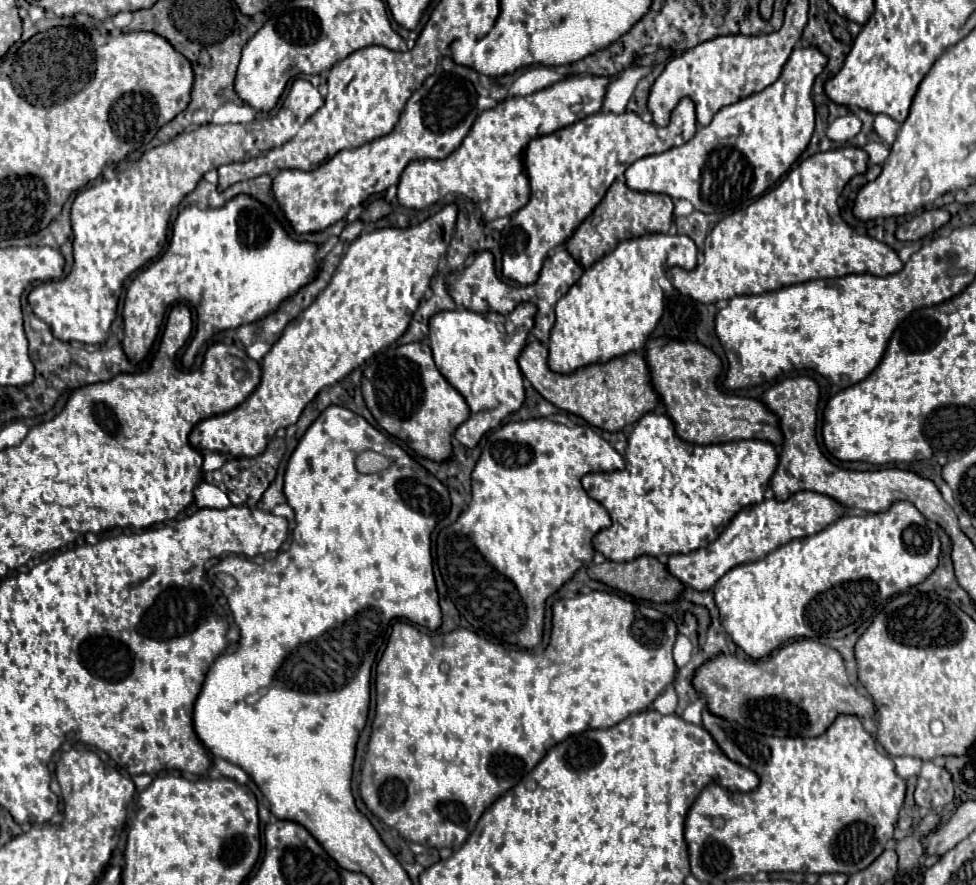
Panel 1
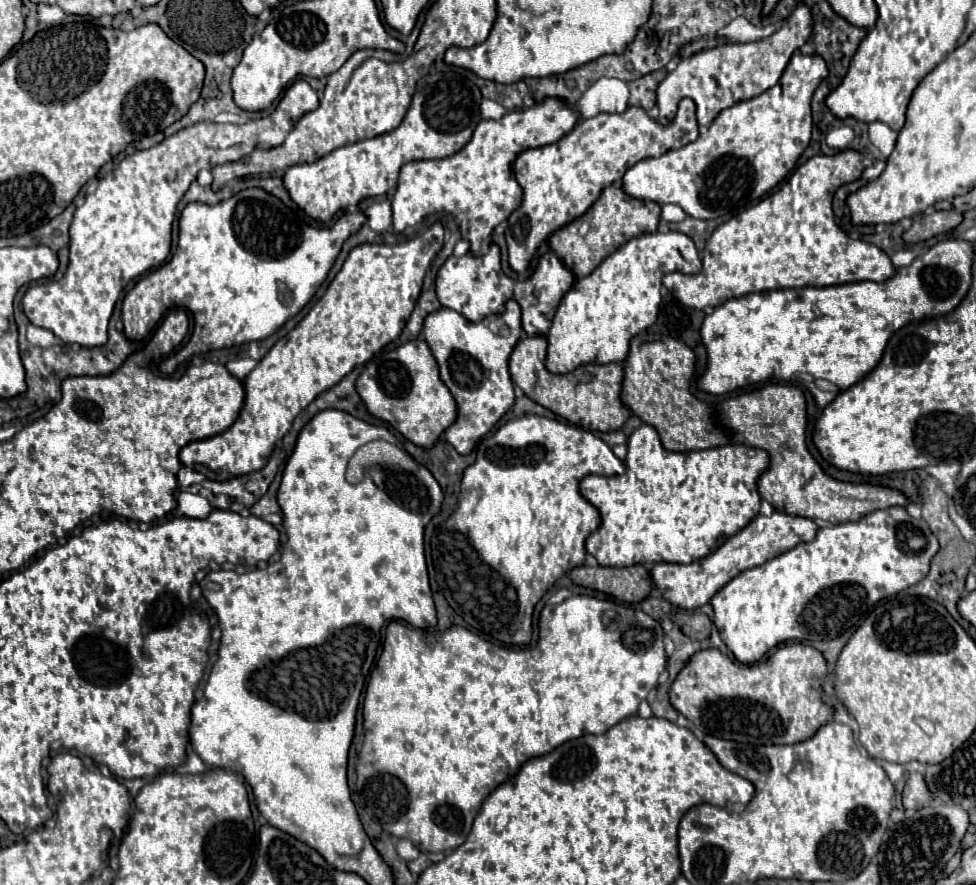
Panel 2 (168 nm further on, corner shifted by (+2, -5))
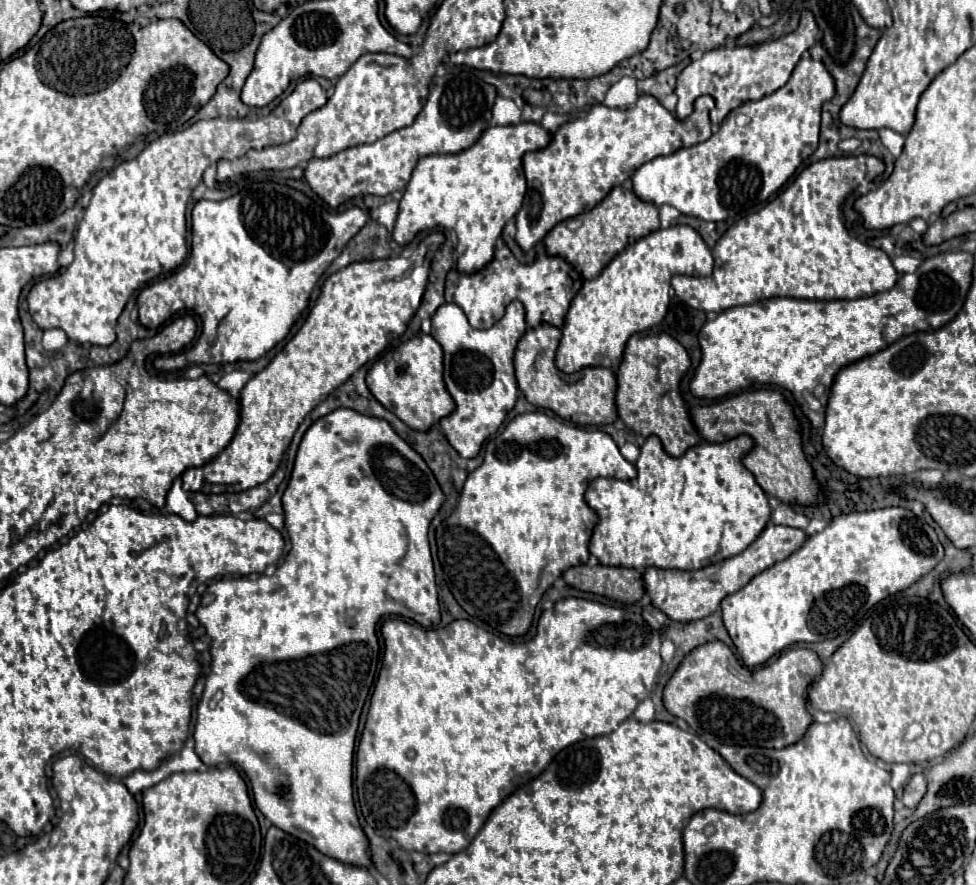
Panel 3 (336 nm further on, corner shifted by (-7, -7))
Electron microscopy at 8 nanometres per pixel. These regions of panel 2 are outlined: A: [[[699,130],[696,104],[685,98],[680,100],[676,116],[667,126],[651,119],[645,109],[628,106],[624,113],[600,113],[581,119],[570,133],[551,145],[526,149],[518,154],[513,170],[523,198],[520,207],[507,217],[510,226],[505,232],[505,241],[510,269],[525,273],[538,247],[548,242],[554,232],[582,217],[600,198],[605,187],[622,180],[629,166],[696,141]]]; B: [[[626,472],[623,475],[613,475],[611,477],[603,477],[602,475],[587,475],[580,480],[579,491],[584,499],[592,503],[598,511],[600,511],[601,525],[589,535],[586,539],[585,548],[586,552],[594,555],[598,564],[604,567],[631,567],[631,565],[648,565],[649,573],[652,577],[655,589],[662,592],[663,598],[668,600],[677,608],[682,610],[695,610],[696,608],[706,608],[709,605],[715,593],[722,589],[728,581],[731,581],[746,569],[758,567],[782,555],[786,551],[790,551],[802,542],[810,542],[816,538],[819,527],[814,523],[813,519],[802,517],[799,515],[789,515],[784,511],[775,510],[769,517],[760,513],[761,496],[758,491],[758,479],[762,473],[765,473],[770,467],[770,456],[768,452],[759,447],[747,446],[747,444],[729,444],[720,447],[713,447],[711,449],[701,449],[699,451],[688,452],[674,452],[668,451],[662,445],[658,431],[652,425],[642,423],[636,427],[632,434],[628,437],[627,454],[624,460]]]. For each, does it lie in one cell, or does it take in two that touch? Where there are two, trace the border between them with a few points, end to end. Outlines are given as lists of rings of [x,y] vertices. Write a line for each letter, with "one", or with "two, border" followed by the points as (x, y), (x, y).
A: one
B: two, border (758, 513), (712, 552), (701, 558), (686, 563), (661, 561), (649, 565)

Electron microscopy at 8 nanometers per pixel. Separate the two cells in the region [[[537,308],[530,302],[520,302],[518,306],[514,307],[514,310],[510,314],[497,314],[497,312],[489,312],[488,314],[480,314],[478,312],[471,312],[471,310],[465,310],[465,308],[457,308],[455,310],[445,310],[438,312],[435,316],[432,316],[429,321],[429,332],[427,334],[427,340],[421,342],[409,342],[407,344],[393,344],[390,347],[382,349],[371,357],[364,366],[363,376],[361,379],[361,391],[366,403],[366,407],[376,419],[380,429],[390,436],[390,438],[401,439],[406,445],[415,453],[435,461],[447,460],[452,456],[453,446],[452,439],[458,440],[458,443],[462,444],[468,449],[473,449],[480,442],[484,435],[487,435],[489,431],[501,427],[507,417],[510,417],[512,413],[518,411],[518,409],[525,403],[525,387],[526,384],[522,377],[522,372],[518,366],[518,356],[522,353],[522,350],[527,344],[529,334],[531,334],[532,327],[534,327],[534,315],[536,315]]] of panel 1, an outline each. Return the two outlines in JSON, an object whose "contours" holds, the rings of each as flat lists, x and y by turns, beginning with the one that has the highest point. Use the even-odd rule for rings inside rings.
{"contours":[[[526,301,520,302,510,314,505,315,497,314,497,312,480,314,461,307,438,312,430,318,427,340,436,367,448,383,462,394,470,410,468,419,456,428,452,437,466,448,473,449,476,447,484,435,493,429,497,429,497,427,501,427,506,418,517,412,525,403,526,384,518,366,518,356,525,348,528,336,534,327,536,311,536,306]],[[428,340,390,345,371,357,362,369,361,391,366,407,387,436,403,440,412,451,430,460,443,461,452,456,454,431,468,419,470,410,462,394,438,371]]]}

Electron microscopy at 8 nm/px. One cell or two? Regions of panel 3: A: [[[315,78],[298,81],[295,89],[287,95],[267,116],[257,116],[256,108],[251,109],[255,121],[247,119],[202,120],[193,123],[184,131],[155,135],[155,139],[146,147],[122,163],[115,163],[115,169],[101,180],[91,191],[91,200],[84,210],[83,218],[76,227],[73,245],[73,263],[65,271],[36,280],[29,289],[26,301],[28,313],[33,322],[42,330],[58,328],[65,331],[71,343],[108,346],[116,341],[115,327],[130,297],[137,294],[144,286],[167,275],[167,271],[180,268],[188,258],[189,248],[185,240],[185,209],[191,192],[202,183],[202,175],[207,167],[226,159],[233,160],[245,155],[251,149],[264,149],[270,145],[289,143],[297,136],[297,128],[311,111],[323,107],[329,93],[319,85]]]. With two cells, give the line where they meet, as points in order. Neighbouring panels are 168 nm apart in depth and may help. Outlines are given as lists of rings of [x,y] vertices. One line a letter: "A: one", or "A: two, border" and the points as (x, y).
A: one

